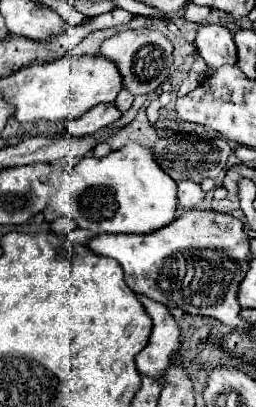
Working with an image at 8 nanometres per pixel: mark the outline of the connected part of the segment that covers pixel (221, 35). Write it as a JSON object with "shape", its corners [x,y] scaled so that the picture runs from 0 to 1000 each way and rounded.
{"shape":[[[859,59],[789,64],[766,88],[766,118],[828,172],[852,172],[875,157],[930,157],[914,84]]]}

